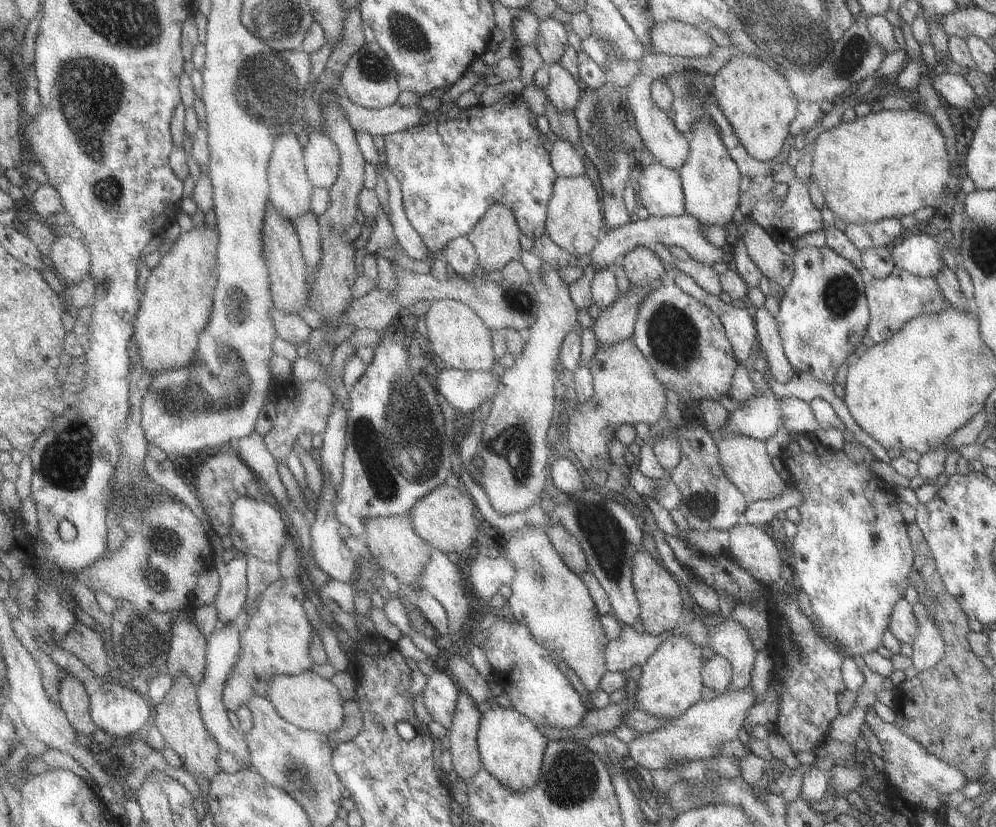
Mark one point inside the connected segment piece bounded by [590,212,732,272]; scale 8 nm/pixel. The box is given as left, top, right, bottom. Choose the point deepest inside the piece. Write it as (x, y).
(682, 231)

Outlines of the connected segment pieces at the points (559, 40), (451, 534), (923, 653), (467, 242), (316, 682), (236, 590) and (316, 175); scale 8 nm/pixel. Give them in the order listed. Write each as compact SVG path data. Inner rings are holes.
M547 18L539 23L538 36L535 40L545 67L556 64L566 52L567 30L565 25L555 18Z
M446 483L436 491L429 494L420 503L416 503L411 513L415 529L432 546L450 554L457 552L464 554L473 553L478 540L478 506L474 498L460 484L451 485Z
M918 602L913 605L913 613L919 627L911 644L913 648L911 660L912 666L919 673L932 668L942 658L945 644L941 630L938 630L922 603Z
M469 235L454 239L445 248L445 259L455 269L455 272L470 277L479 271L478 251Z
M305 672L301 675L277 675L271 681L269 697L277 706L278 712L291 723L303 729L330 735L345 726L346 700L338 685L318 672Z
M237 556L229 563L226 560L218 560L220 568L221 589L216 599L215 605L218 607L220 624L234 623L234 620L247 608L249 600L249 560L245 557Z
M314 130L305 148L305 159L316 187L331 189L341 176L343 156L337 142L322 130Z

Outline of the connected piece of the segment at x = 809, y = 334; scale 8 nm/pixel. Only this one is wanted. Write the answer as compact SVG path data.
M804 247L795 250L791 250L791 257L793 258L793 277L790 284L785 288L784 295L779 299L779 311L775 316L777 322L777 329L781 338L781 345L785 352L788 362L792 365L792 368L799 375L804 372L808 376L812 376L816 380L822 382L828 382L834 385L834 375L836 371L847 362L848 358L854 359L854 351L857 346L862 342L865 336L865 330L870 322L869 308L865 297L865 283L867 278L861 274L861 272L855 267L852 261L846 260L842 255L839 255L835 250L828 247Z

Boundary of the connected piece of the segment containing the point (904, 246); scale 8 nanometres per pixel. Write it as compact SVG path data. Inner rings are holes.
M908 231L902 238L898 238L894 246L892 246L891 257L896 267L921 277L935 278L939 270L944 266L944 261L940 257L940 242L937 240L936 234L927 235L919 231L915 234Z

